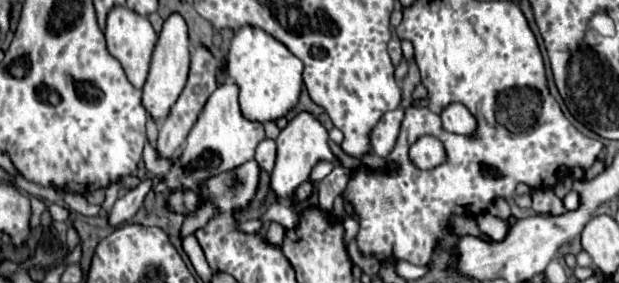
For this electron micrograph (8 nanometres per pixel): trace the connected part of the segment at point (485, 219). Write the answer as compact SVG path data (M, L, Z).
M482 213L482 215L478 215L476 221L478 221L478 227L482 229L482 233L490 235L494 241L502 241L507 234L508 227L516 223L514 217L506 223L506 221L502 221L502 219L498 219L498 217L492 217L490 213Z

